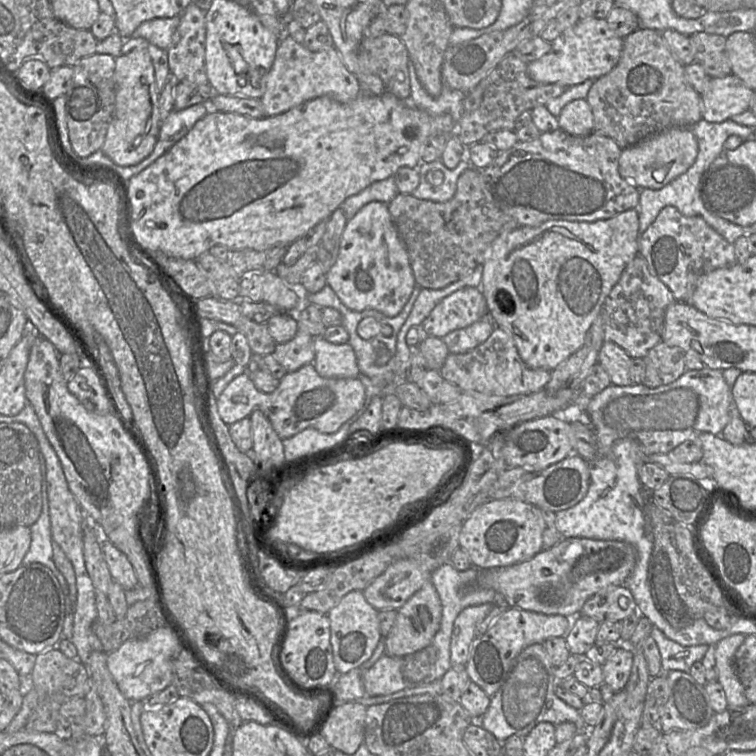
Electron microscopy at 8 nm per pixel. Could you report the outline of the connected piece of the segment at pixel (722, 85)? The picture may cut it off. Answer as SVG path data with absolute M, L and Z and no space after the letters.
M733 74L711 78L707 91L701 95L703 119L723 122L749 108L754 91Z

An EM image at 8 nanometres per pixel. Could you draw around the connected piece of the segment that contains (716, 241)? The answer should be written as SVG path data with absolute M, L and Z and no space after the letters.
M673 206L663 208L655 221L640 235L638 254L647 261L650 273L670 289L675 300L687 303L690 302L702 276L713 270L738 263L733 243L724 239L708 225L703 217L686 217Z

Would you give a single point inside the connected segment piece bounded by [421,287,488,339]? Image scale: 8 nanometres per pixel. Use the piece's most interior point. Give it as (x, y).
(467, 305)

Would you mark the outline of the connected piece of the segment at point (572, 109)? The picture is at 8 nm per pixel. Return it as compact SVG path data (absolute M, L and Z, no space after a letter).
M577 99L564 106L558 118L559 129L574 136L593 132L594 118L586 99Z

